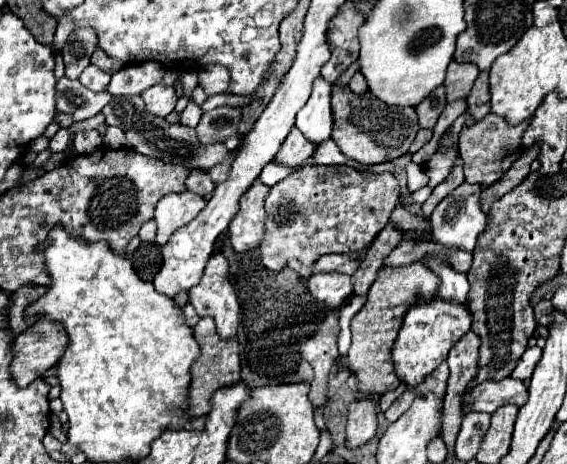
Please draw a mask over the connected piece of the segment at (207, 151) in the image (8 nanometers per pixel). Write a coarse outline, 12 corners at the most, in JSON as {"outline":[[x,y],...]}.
{"outline":[[140,95],[112,97],[106,125],[136,153],[208,171],[230,153],[146,111]]}

